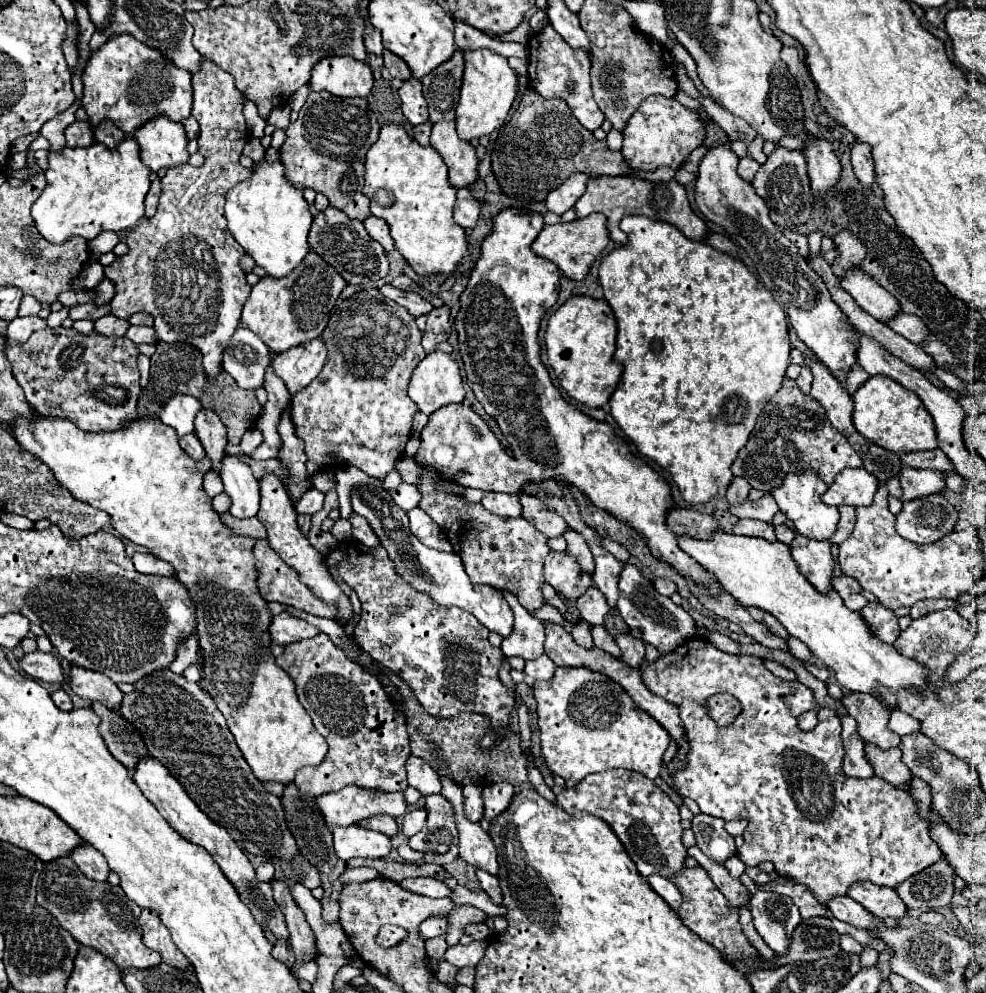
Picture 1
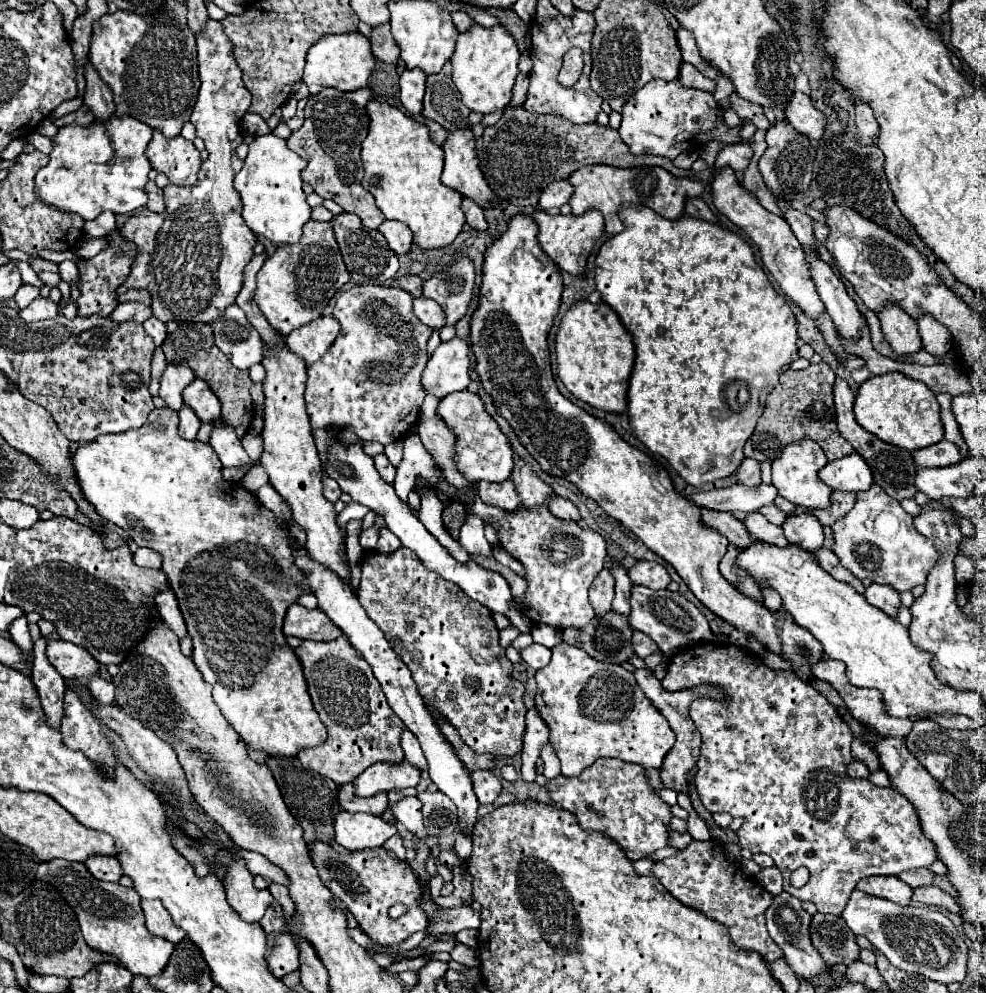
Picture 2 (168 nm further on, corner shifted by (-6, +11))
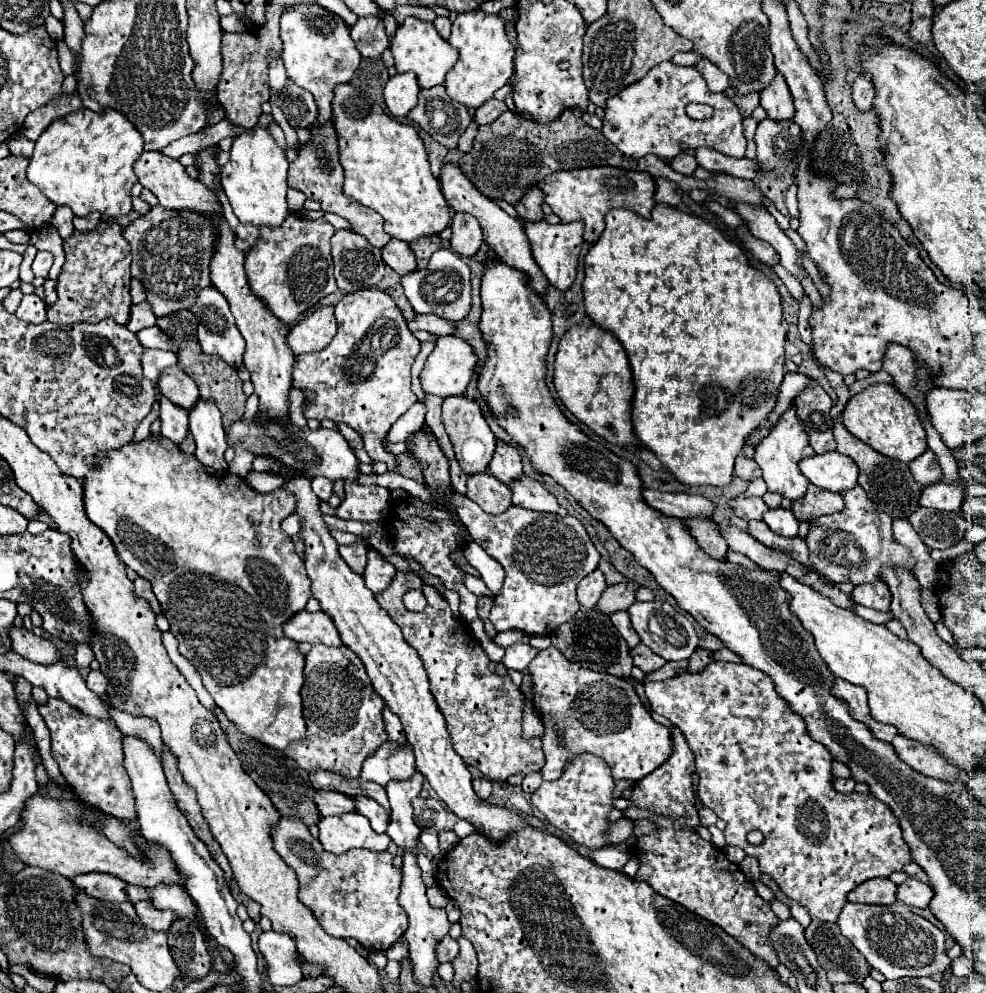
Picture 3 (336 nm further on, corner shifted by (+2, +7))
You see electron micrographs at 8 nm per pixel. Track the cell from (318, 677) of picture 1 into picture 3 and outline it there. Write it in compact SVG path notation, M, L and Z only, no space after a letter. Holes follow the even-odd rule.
M313 645L305 659L305 685L301 689L301 697L307 737L295 741L285 751L305 771L325 769L357 779L365 757L375 753L375 749L387 739L381 717L381 707L385 703L373 691L363 661L349 647Z

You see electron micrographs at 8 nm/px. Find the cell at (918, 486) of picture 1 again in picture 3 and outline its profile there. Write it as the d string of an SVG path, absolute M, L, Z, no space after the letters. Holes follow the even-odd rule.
M943 481L933 483L931 487L923 489L921 507L933 507L939 511L959 511L965 499L963 485L947 485Z

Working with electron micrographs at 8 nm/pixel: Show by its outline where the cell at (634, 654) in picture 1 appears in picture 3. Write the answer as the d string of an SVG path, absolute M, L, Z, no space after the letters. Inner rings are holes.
M643 643L637 645L633 651L631 651L631 657L633 657L633 663L643 671L643 673L651 673L651 671L657 671L665 665L665 661L655 655L649 647L645 647Z

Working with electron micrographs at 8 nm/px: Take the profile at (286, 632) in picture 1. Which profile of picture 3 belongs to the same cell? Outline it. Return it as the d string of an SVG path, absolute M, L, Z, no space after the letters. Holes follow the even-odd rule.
M301 611L283 625L283 631L287 637L291 637L297 643L307 641L307 643L323 643L331 647L343 645L337 627L323 611L317 613Z

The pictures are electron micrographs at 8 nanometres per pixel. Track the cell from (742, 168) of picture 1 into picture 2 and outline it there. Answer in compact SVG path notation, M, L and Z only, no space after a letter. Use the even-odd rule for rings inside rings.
M739 141L739 143L733 143L733 145L727 145L719 155L717 155L717 161L715 161L715 167L723 167L723 165L729 165L733 167L735 171L745 171L747 165L751 163L753 159L753 149L749 147L747 141Z

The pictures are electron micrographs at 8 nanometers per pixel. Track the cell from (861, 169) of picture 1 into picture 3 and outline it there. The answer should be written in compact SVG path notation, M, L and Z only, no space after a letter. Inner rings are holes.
M857 75L853 81L853 101L857 109L869 111L873 107L873 97L875 97L875 89L873 89L871 79L865 75Z

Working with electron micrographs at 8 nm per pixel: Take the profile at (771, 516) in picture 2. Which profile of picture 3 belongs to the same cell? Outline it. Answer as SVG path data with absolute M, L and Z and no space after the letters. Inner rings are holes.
M745 493L733 497L733 499L729 501L729 507L733 509L733 513L735 513L739 519L745 519L745 521L761 519L761 515L767 511L767 505L763 503L761 497L747 497Z

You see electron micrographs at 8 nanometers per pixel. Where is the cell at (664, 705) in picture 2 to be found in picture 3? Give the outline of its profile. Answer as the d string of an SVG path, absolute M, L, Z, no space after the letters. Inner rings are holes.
M675 727L671 735L675 743L671 759L667 759L663 767L655 769L645 779L639 779L639 783L633 785L633 793L629 797L635 807L647 809L657 815L657 819L653 821L657 825L657 831L637 839L635 857L639 859L639 869L635 873L635 879L649 883L659 895L719 925L753 955L761 957L771 967L777 967L779 957L771 945L769 933L779 923L779 919L771 911L771 905L755 893L753 883L743 875L739 865L731 863L727 855L721 853L721 849L717 849L715 845L701 841L701 837L695 837L697 827L701 825L693 791L695 761L683 733Z

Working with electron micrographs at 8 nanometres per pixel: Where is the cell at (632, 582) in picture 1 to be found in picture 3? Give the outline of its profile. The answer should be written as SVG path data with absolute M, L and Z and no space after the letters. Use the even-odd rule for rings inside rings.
M649 601L649 603L633 603L627 609L627 613L631 617L635 631L641 637L641 643L647 645L659 657L663 657L665 661L689 659L691 653L697 649L697 641L699 641L697 633L681 609L663 601Z

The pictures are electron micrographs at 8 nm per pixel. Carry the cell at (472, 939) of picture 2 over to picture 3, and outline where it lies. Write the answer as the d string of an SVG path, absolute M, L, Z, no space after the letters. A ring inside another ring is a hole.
M445 935L435 947L435 957L439 963L451 963L457 955L459 955L459 945L449 935Z

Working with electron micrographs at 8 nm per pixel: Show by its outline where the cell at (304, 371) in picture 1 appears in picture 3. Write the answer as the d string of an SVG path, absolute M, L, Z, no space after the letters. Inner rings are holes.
M333 305L319 307L289 331L287 343L295 355L321 351L331 343L331 339L337 333L337 321L333 309L335 309Z

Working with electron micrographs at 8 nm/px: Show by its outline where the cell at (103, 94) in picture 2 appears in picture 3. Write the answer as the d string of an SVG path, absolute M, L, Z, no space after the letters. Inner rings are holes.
M75 1L73 3L63 3L65 7L65 43L69 45L69 49L79 55L79 43L83 41L83 21L77 15L75 9Z

